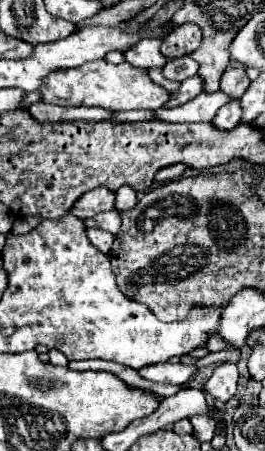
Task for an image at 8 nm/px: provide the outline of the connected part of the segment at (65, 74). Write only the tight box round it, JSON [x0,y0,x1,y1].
[38,60,170,110]

